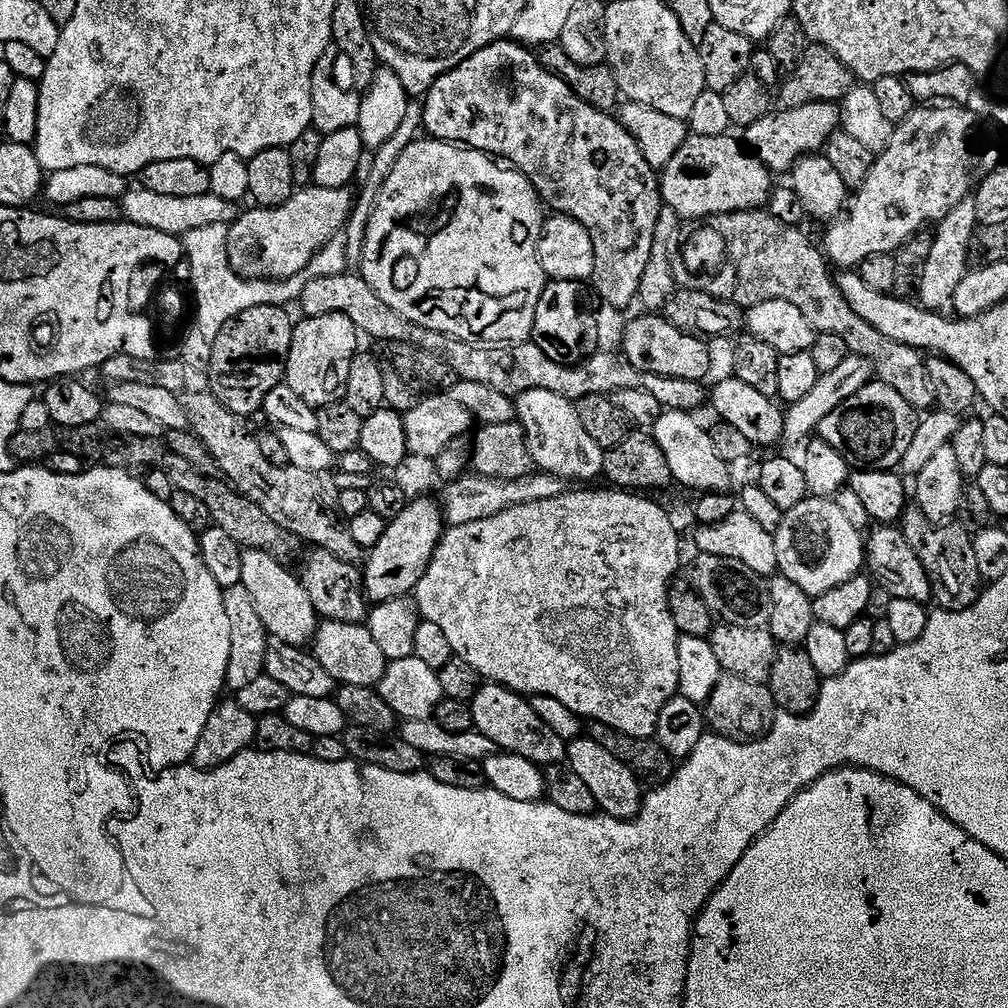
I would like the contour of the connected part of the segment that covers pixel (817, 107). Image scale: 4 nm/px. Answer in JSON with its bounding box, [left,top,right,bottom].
[746,102,842,174]

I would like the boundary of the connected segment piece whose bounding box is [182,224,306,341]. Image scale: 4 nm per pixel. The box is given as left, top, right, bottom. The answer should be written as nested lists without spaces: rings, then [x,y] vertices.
[[[229,225],[201,226],[190,230],[182,238],[186,268],[192,271],[192,288],[196,291],[196,319],[194,324],[201,328],[210,341],[218,338],[218,330],[230,322],[242,310],[250,310],[263,304],[288,306],[299,297],[306,280],[303,275],[285,280],[248,279],[235,271],[228,260]]]

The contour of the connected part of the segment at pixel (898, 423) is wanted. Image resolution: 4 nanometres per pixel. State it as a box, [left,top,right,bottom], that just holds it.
[818,382,918,472]

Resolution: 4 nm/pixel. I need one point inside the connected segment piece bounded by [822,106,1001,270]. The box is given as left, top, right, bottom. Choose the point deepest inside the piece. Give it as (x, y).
(932, 162)

